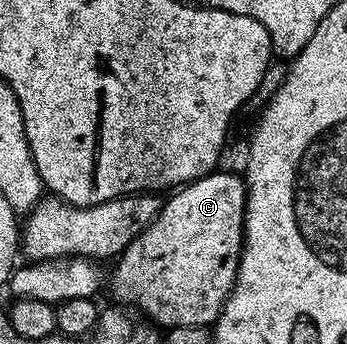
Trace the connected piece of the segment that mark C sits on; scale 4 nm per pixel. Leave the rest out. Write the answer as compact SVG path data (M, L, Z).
M209 173L205 177L197 179L195 182L187 183L178 192L172 193L175 195L168 202L164 201L160 205L159 215L123 249L122 254L118 255L117 261L114 263L114 265L116 264L115 271L112 274L110 271L109 290L111 286L112 296L119 302L128 302L129 305L136 306L143 313L140 315L146 316L152 323L158 324L160 327L170 328L173 326L184 326L185 324L210 327L215 319L218 318L219 313L223 311L225 300L229 297L232 288L235 286L235 277L239 271L239 254L243 250L243 217L247 211L247 187L240 175L238 178L235 174L219 173Z

